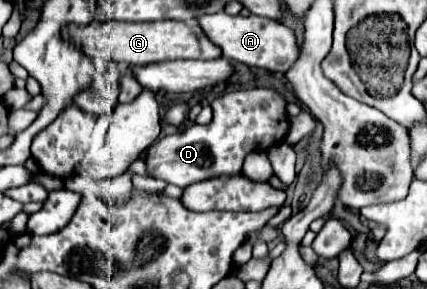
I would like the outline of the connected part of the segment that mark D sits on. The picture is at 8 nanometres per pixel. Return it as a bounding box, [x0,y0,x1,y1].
[146,87,290,187]

